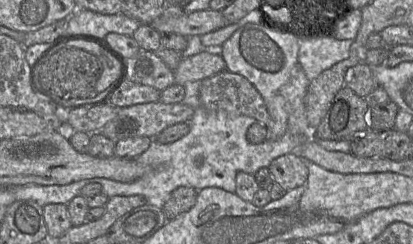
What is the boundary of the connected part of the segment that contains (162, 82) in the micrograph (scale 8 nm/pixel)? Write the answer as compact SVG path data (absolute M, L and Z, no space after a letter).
M140 50L137 55L127 59L127 79L142 85L152 86L159 91L175 83L174 70L170 69L154 52Z

